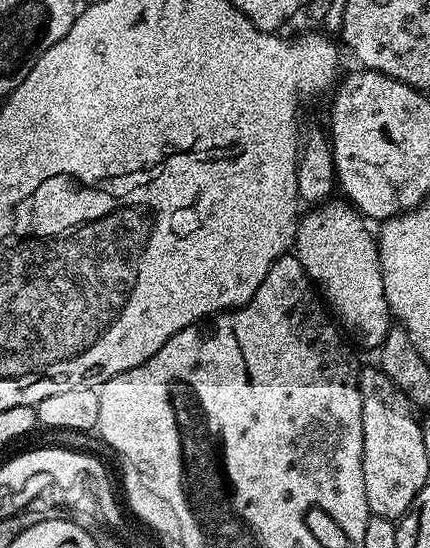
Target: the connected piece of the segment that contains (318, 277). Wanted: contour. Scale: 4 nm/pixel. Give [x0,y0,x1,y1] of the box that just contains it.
[295,201,391,351]

